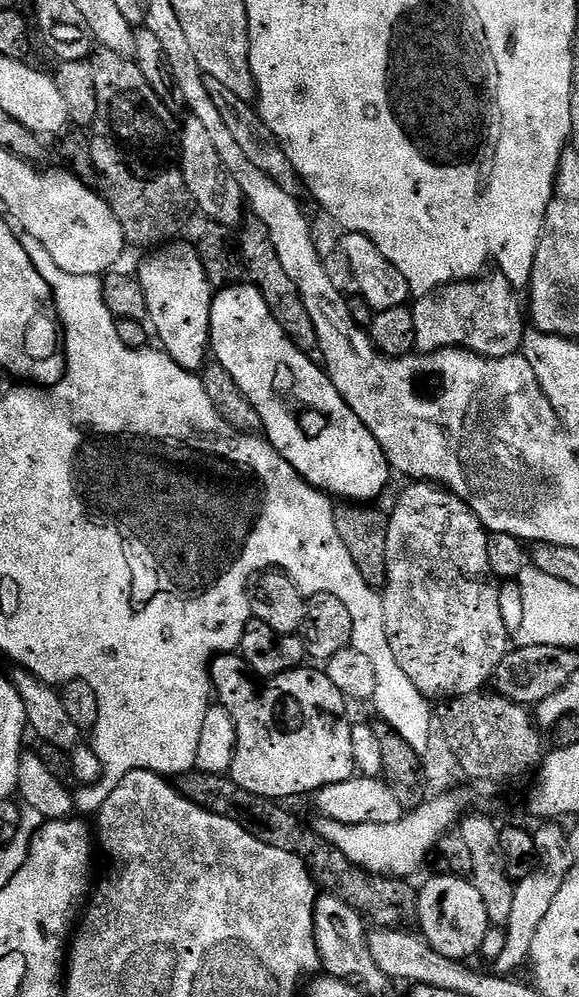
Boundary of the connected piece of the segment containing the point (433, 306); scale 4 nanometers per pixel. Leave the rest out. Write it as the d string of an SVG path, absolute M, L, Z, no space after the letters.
M481 274L474 280L443 284L411 305L416 331L416 348L420 352L437 352L443 348L467 348L480 356L506 358L521 351L526 329L526 308L520 305L517 289L503 274Z

